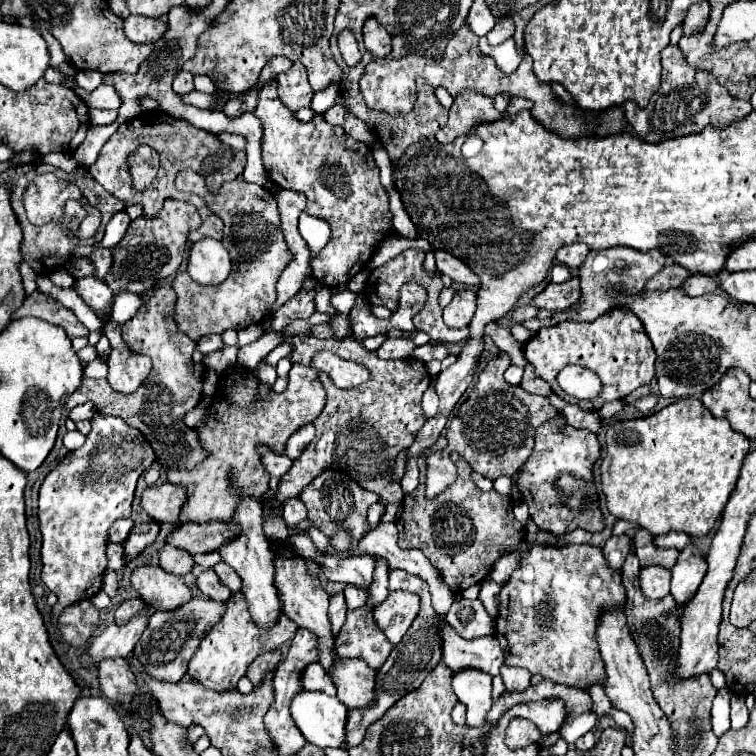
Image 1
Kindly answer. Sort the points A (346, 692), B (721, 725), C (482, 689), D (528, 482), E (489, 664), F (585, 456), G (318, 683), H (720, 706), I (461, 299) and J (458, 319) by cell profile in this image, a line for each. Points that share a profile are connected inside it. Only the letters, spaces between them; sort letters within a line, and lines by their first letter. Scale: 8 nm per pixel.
A
B H
C
D F
E
G
I J

